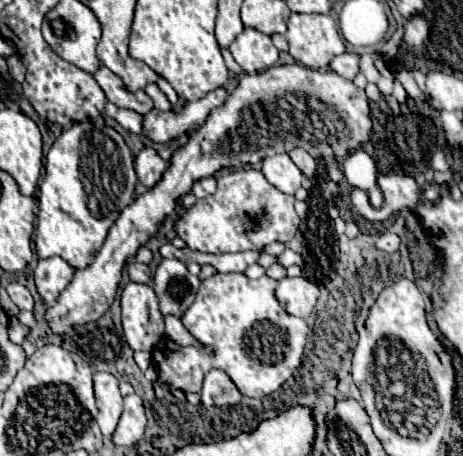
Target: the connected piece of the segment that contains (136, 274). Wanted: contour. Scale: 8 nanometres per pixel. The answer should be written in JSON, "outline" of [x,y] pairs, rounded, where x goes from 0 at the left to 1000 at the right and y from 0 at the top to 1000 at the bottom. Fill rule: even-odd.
{"outline":[[[285,577],[285,581],[276,581],[276,603],[281,603],[281,616],[289,616],[289,621],[320,621],[324,586],[307,581],[307,577]]]}

